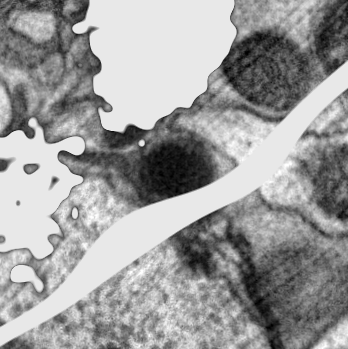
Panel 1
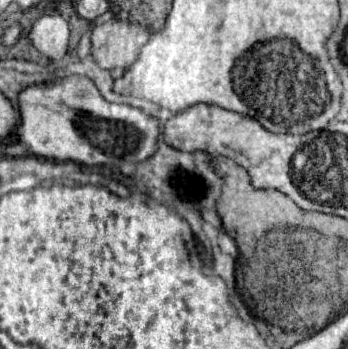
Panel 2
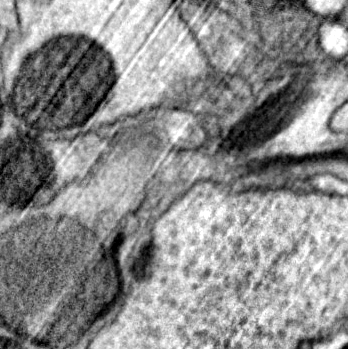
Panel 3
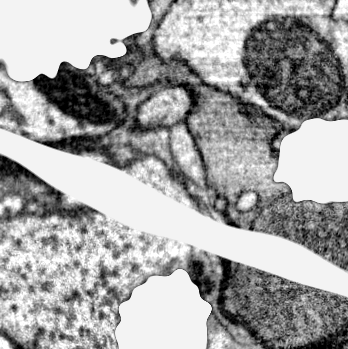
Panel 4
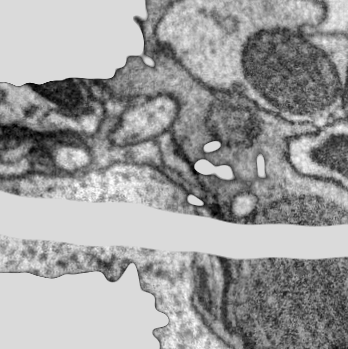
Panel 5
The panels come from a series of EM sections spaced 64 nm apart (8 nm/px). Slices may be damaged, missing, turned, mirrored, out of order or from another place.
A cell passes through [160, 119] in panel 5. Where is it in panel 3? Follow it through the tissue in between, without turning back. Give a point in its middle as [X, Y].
[180, 129]

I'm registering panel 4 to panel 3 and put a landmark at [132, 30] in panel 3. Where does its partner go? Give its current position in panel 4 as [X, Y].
[223, 8]

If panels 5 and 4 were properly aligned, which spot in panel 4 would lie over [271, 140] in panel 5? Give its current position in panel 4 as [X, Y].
[275, 142]

